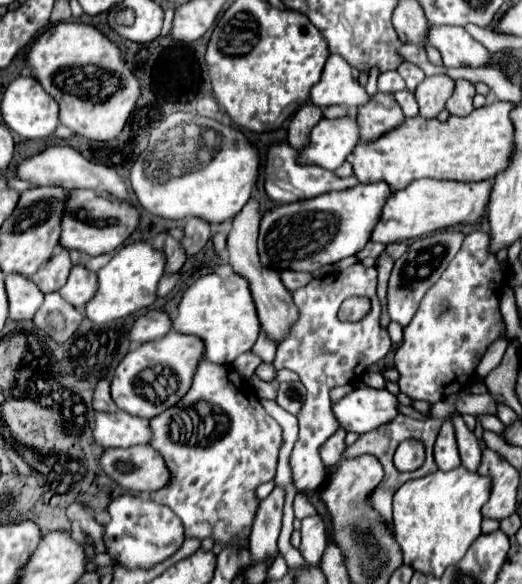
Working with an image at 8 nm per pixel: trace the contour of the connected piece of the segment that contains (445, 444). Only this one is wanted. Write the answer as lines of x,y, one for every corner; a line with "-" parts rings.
449,420
443,422
443,426
439,430
439,436
433,446
433,454
435,454
435,462
437,462
439,470
453,470
461,464
459,452
457,452
457,442
455,442
455,428

